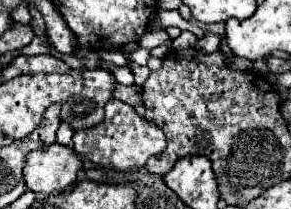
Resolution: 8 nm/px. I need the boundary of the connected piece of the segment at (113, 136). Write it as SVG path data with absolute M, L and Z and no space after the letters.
M110 99L106 103L106 115L102 123L94 125L92 129L76 131L72 139L72 147L78 155L80 153L86 155L94 165L112 167L116 171L130 171L130 169L144 167L144 163L150 157L162 153L166 149L166 135L154 123L140 117L134 107L126 105L124 101Z

